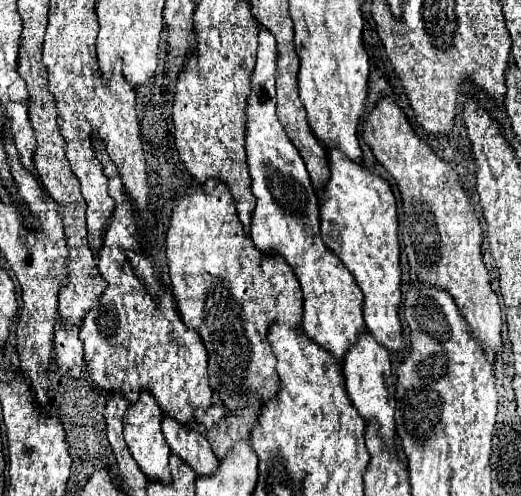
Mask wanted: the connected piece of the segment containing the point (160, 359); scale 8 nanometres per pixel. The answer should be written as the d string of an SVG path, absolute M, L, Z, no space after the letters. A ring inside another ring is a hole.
M97 138L95 152L109 178L109 196L115 200L115 212L111 224L107 226L103 248L99 252L101 258L97 262L97 268L109 286L99 298L99 308L85 316L79 332L79 338L85 344L87 372L99 388L121 394L131 404L139 400L143 390L149 390L165 416L175 418L179 424L191 424L199 408L205 410L211 406L213 392L209 388L205 346L199 334L181 322L169 290L161 290L159 302L153 302L153 296L147 294L147 288L135 276L125 256L125 250L139 248L131 200L129 208L123 208L121 176L115 172L116 167L103 142Z

